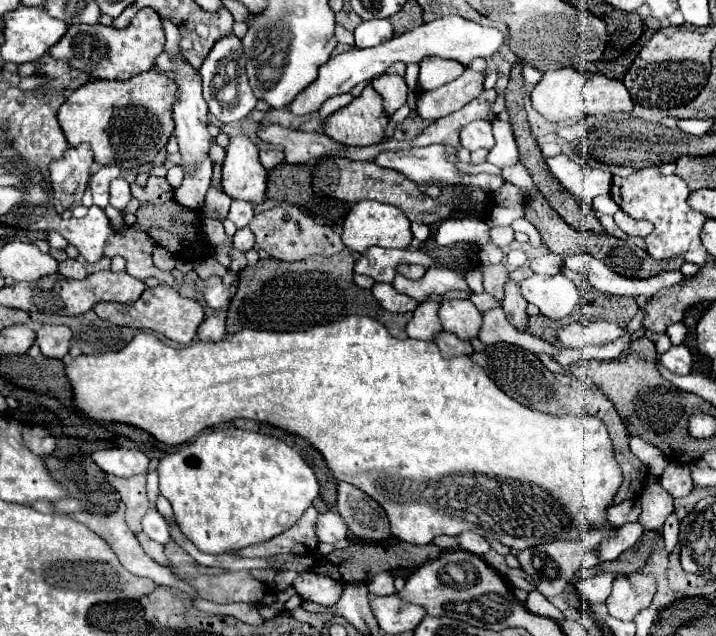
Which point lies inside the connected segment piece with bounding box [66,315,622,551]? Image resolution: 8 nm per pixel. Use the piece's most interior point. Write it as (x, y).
(392, 416)

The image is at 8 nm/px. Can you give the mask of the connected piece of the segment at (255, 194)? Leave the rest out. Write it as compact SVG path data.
M236 133L230 137L222 165L222 189L232 199L262 203L266 193L266 169L258 161L256 143Z

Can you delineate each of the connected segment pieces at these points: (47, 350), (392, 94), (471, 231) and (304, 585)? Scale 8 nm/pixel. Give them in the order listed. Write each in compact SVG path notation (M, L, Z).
M42 325L36 331L36 343L44 357L62 359L70 349L72 331L68 327L54 327L54 325Z
M380 75L372 79L372 87L382 95L384 99L384 109L388 115L392 115L396 109L400 109L406 103L408 95L408 85L402 75Z
M468 217L448 219L439 225L435 239L440 246L448 246L457 242L486 245L490 243L488 231L490 227L480 219L468 219Z
M302 573L294 589L308 601L320 603L320 605L334 605L342 595L342 585L328 577L318 577L314 573Z

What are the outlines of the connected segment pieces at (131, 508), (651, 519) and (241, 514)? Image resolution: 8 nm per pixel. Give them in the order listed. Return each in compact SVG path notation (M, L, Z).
M108 475L108 481L116 487L120 493L124 505L126 505L126 521L128 527L138 533L140 531L140 519L148 513L152 507L148 495L146 495L146 477L144 475L134 475L130 479L120 479L114 475Z
M660 483L642 491L640 499L642 499L642 513L638 521L644 525L644 529L662 527L666 517L674 511L674 499Z
M222 427L168 453L160 465L160 493L170 501L182 533L204 553L238 551L292 527L320 493L312 467L278 437Z

